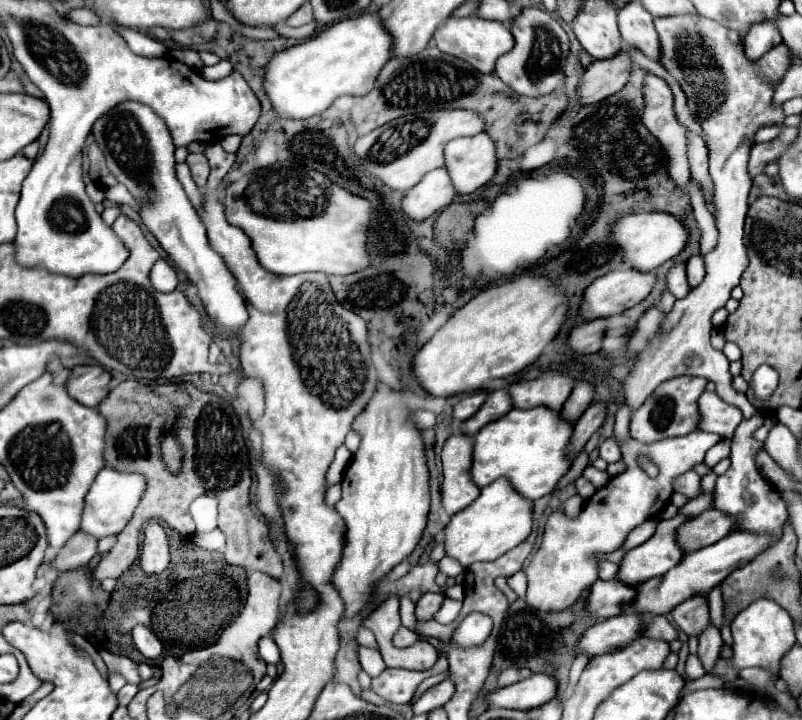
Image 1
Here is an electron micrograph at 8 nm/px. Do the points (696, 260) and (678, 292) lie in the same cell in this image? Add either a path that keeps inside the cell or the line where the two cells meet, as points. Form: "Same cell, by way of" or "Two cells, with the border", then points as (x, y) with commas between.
Two cells, with the border (686, 263), (687, 278), (691, 288)

